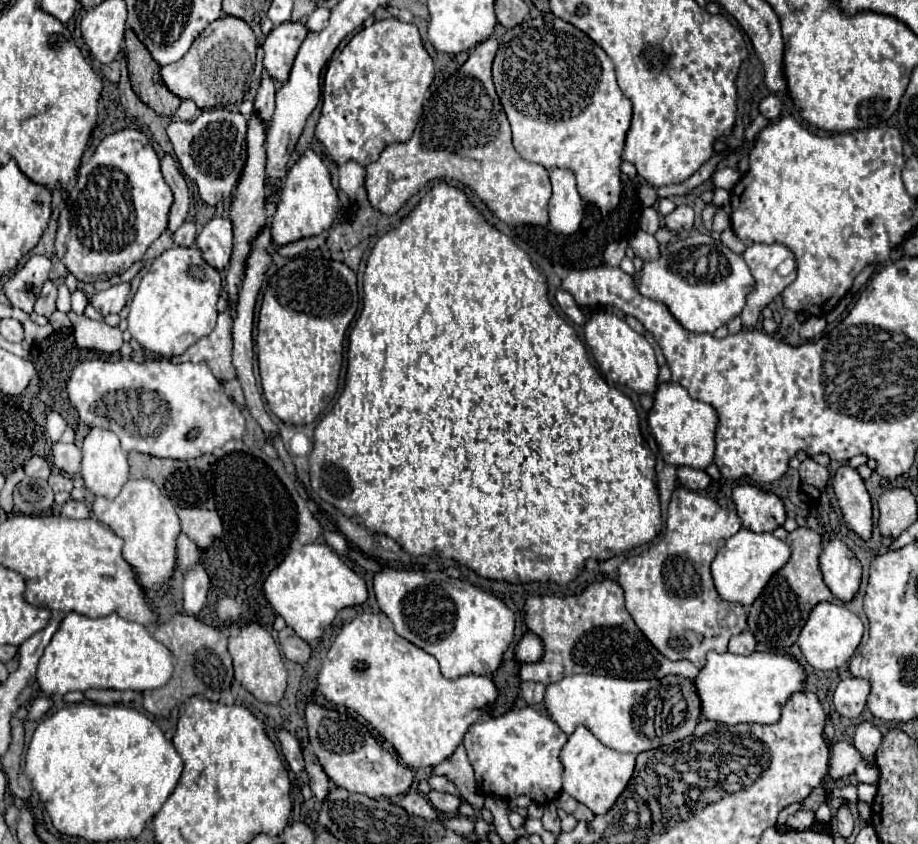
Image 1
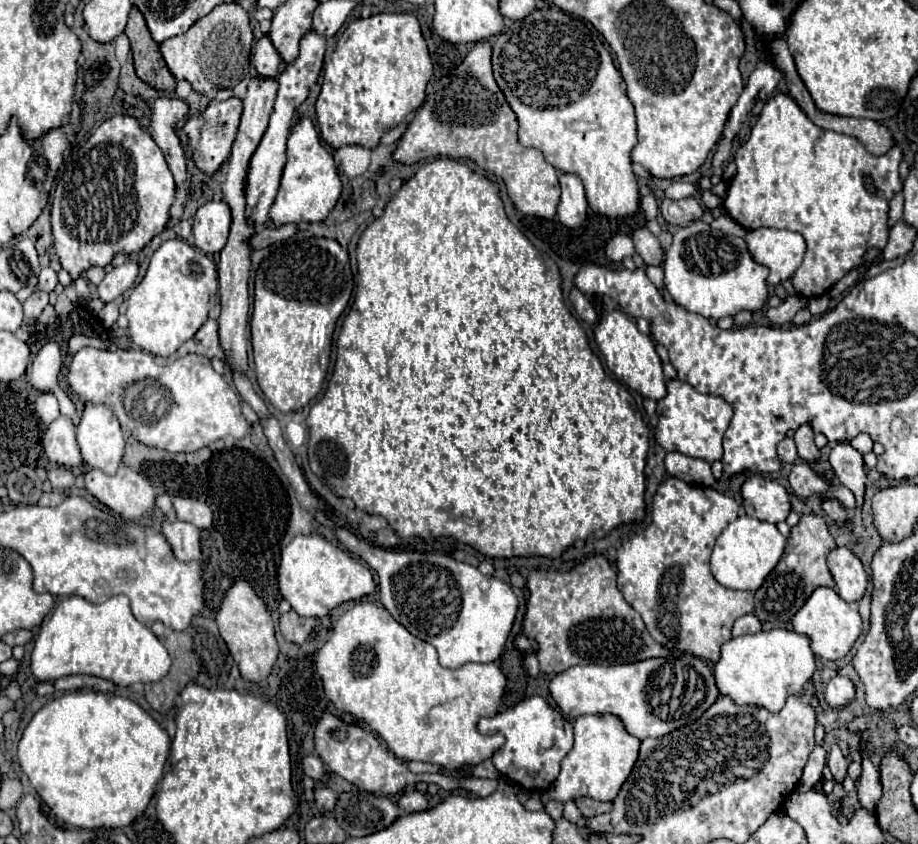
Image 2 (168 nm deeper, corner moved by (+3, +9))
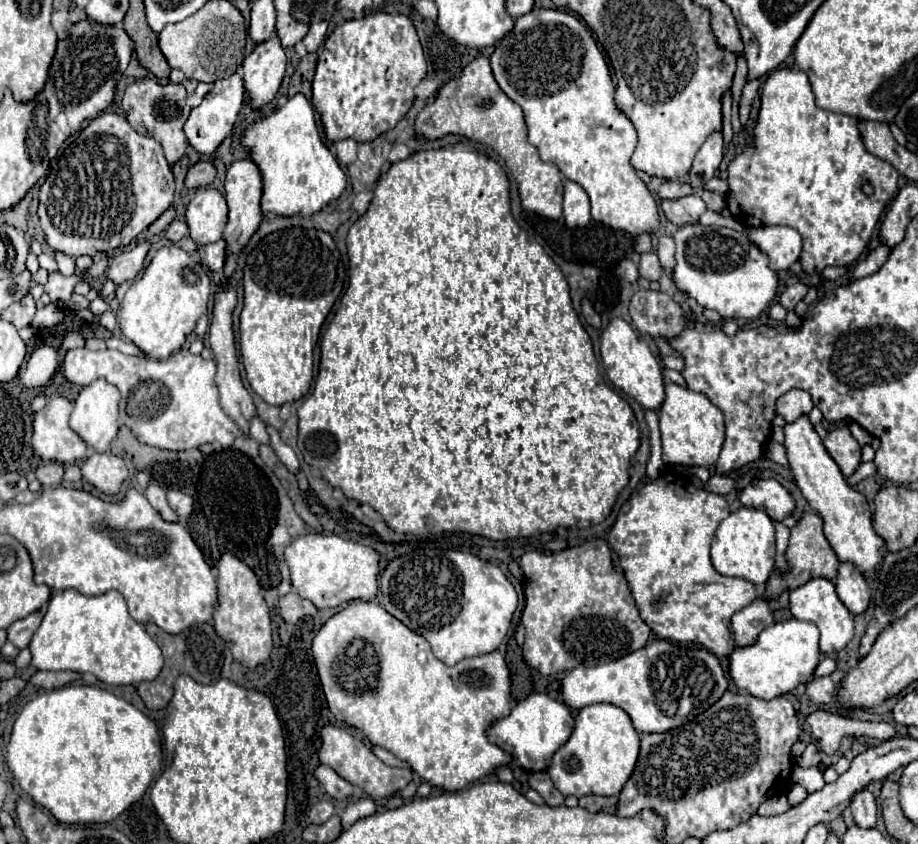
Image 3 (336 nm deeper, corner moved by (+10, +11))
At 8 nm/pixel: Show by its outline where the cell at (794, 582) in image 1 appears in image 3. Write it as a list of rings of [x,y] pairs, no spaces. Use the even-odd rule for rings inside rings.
[[[804,513],[800,517],[800,521],[790,529],[790,543],[786,549],[786,561],[788,561],[788,571],[780,573],[776,569],[776,571],[772,571],[772,575],[766,581],[766,587],[762,591],[762,599],[768,603],[776,603],[784,591],[794,591],[794,589],[802,587],[804,583],[808,583],[810,579],[816,579],[816,577],[822,577],[828,581],[836,579],[836,571],[838,571],[840,561],[822,533],[822,517],[818,513]]]

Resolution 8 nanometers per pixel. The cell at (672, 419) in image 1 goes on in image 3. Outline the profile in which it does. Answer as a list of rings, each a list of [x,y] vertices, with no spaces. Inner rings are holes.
[[[668,383],[666,399],[658,409],[658,417],[664,463],[712,467],[718,461],[718,453],[724,441],[724,415],[704,393],[690,391],[688,387],[676,383]]]

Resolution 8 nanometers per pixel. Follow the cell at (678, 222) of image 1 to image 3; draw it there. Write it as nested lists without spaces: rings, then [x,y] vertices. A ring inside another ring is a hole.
[[[686,195],[682,199],[674,199],[674,201],[660,201],[660,207],[666,215],[668,221],[672,221],[674,225],[686,225],[686,223],[696,223],[698,217],[706,211],[706,203],[700,199],[700,195]]]

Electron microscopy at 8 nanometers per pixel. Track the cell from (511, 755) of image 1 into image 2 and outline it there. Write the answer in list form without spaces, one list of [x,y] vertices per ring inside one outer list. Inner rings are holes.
[[[529,697],[515,707],[497,713],[495,717],[483,717],[479,721],[479,731],[485,735],[501,733],[505,745],[493,755],[493,763],[499,773],[527,791],[547,789],[559,775],[559,761],[573,747],[573,725],[555,707],[551,707],[543,697]]]

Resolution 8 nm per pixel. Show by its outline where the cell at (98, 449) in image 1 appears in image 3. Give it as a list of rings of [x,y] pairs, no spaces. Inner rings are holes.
[[[94,381],[92,385],[84,387],[76,399],[76,405],[74,405],[74,411],[70,417],[70,427],[74,433],[78,433],[78,437],[94,453],[106,453],[110,443],[114,441],[118,429],[120,429],[118,399],[120,399],[118,389],[114,385],[108,385],[106,381]]]

